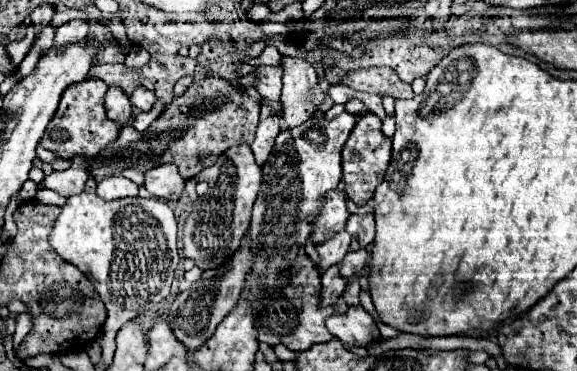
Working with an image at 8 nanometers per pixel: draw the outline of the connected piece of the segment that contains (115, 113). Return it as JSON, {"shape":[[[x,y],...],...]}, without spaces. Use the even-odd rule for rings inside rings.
{"shape":[[[109,86],[105,94],[105,110],[107,110],[107,118],[125,126],[131,118],[129,96],[119,86]]]}

